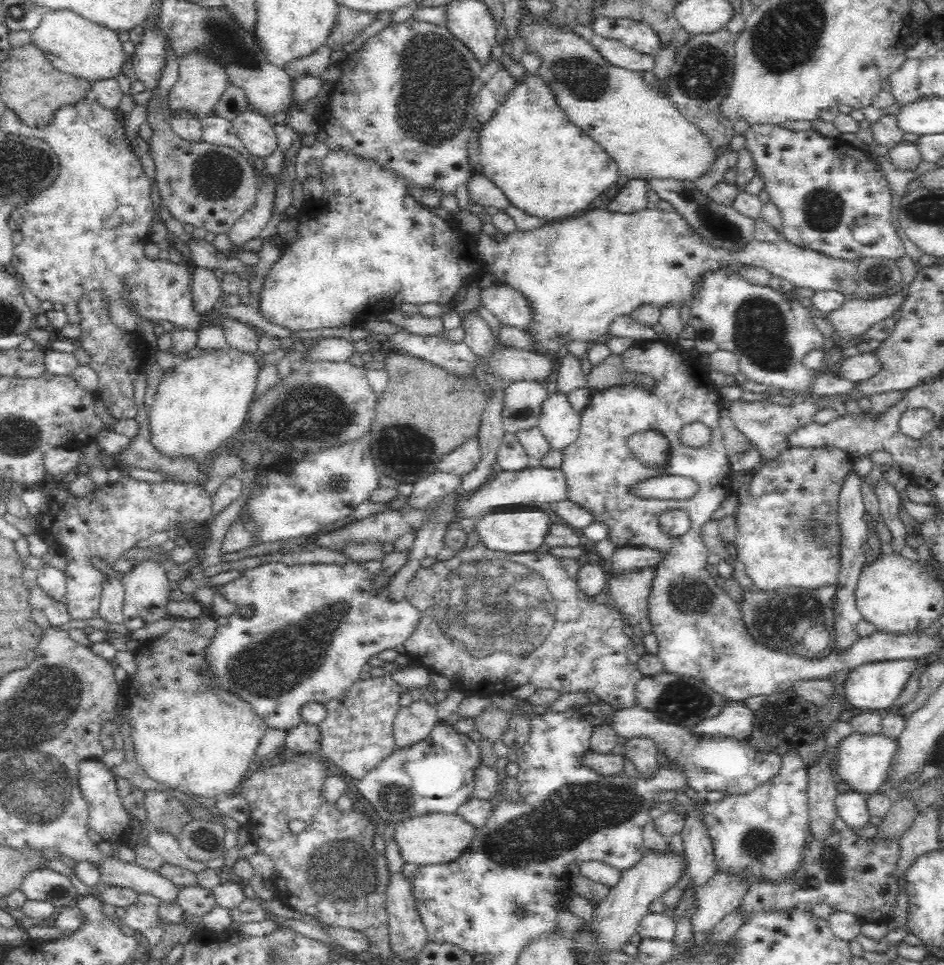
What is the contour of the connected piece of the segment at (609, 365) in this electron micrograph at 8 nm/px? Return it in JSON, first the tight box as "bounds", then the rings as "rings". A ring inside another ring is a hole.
{"bounds":[586,354,628,394],"rings":[[[610,354],[602,364],[592,366],[586,386],[593,394],[604,392],[608,388],[624,385],[628,371],[623,367],[620,356]]]}

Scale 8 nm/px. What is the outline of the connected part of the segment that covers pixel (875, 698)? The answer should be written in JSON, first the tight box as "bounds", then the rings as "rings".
{"bounds":[842,659,920,712],"rings":[[[915,659],[869,662],[858,665],[849,670],[847,682],[842,687],[845,700],[850,707],[861,708],[863,712],[886,712],[894,708],[894,702],[918,670],[920,670],[920,664]]]}

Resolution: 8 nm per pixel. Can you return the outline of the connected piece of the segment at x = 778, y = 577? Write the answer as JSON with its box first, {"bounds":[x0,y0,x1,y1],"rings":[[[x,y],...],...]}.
{"bounds":[733,448,854,592],"rings":[[[787,448],[779,454],[774,460],[768,460],[756,472],[753,472],[752,479],[747,480],[736,490],[739,496],[739,503],[736,512],[733,514],[736,521],[736,536],[734,546],[737,549],[736,558],[745,564],[745,571],[752,579],[755,589],[761,589],[765,592],[794,586],[796,588],[820,588],[820,586],[835,585],[838,580],[838,568],[840,568],[840,538],[837,523],[837,506],[839,505],[839,496],[846,478],[854,471],[854,456],[849,455],[838,448]]]}

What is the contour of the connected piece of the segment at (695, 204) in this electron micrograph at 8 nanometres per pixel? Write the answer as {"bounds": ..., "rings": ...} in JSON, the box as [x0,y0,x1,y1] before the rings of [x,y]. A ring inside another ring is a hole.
{"bounds":[647,178,755,250],"rings":[[[658,178],[658,180],[648,180],[647,182],[648,187],[654,190],[662,201],[670,203],[674,207],[674,211],[689,220],[690,227],[710,243],[718,245],[718,247],[736,250],[755,239],[754,218],[743,216],[733,207],[712,202],[692,182],[672,180],[671,178],[670,180]]]}

